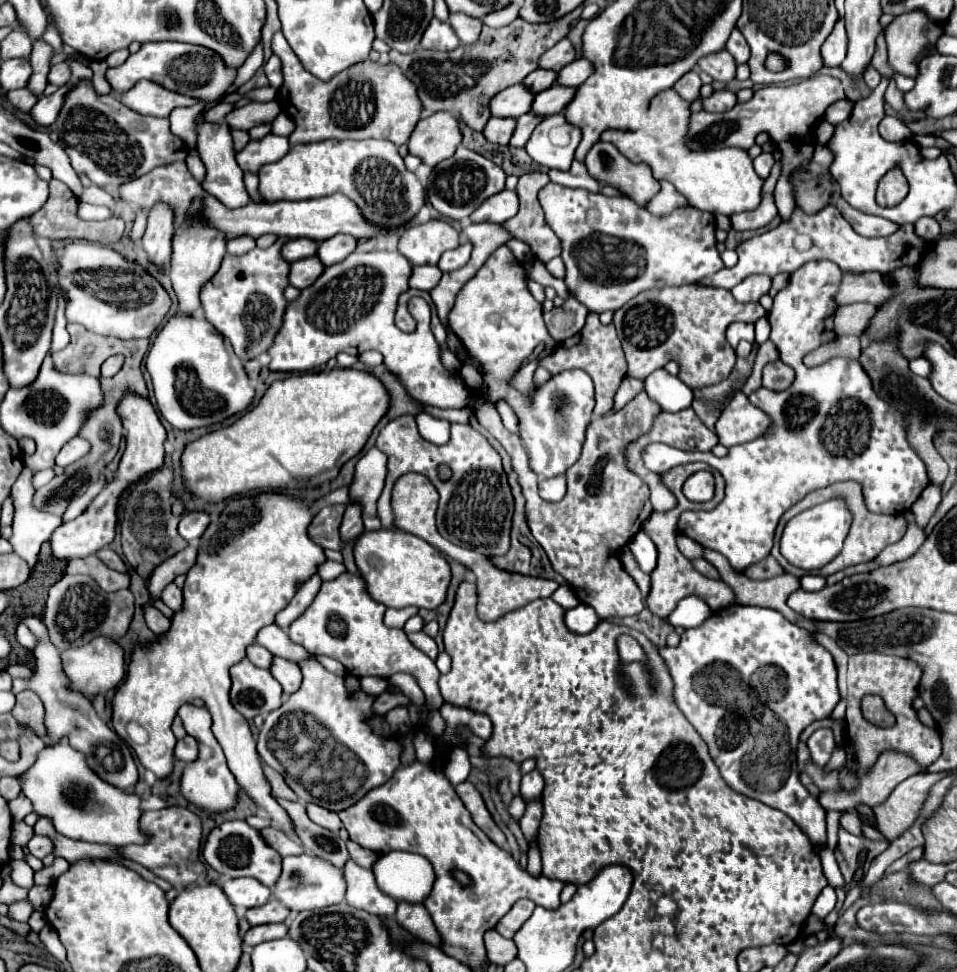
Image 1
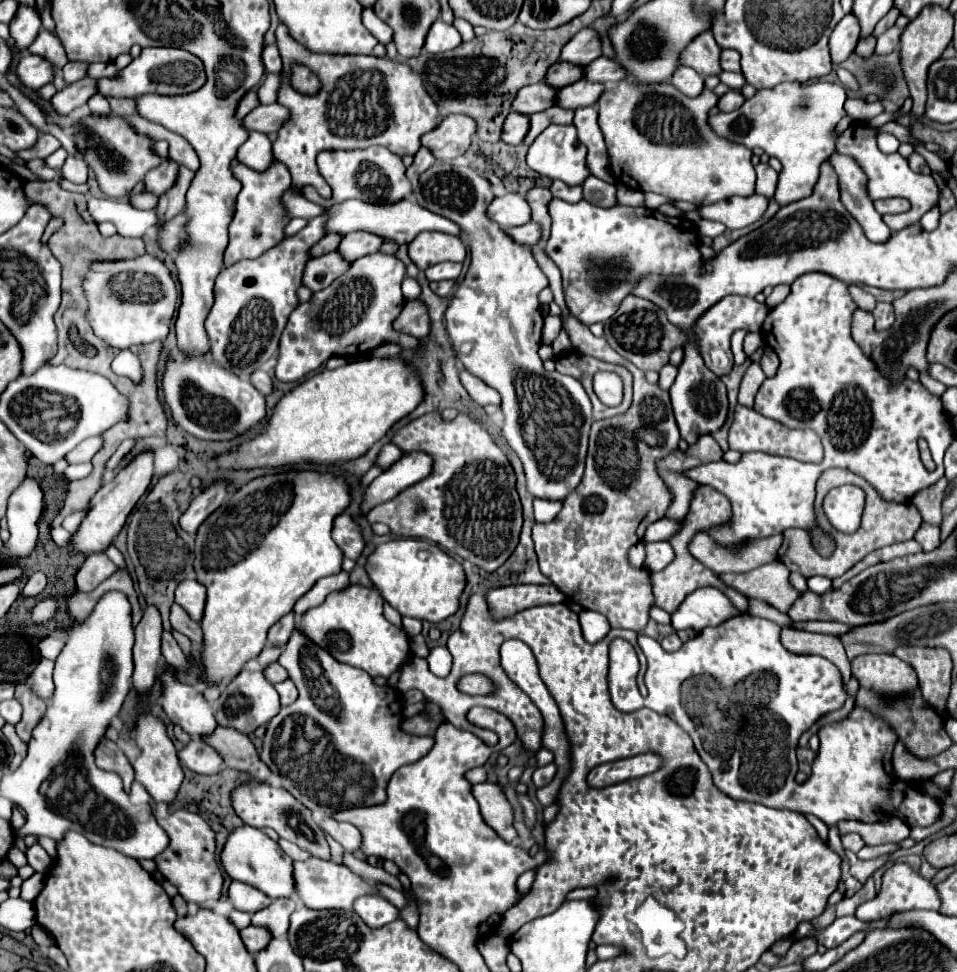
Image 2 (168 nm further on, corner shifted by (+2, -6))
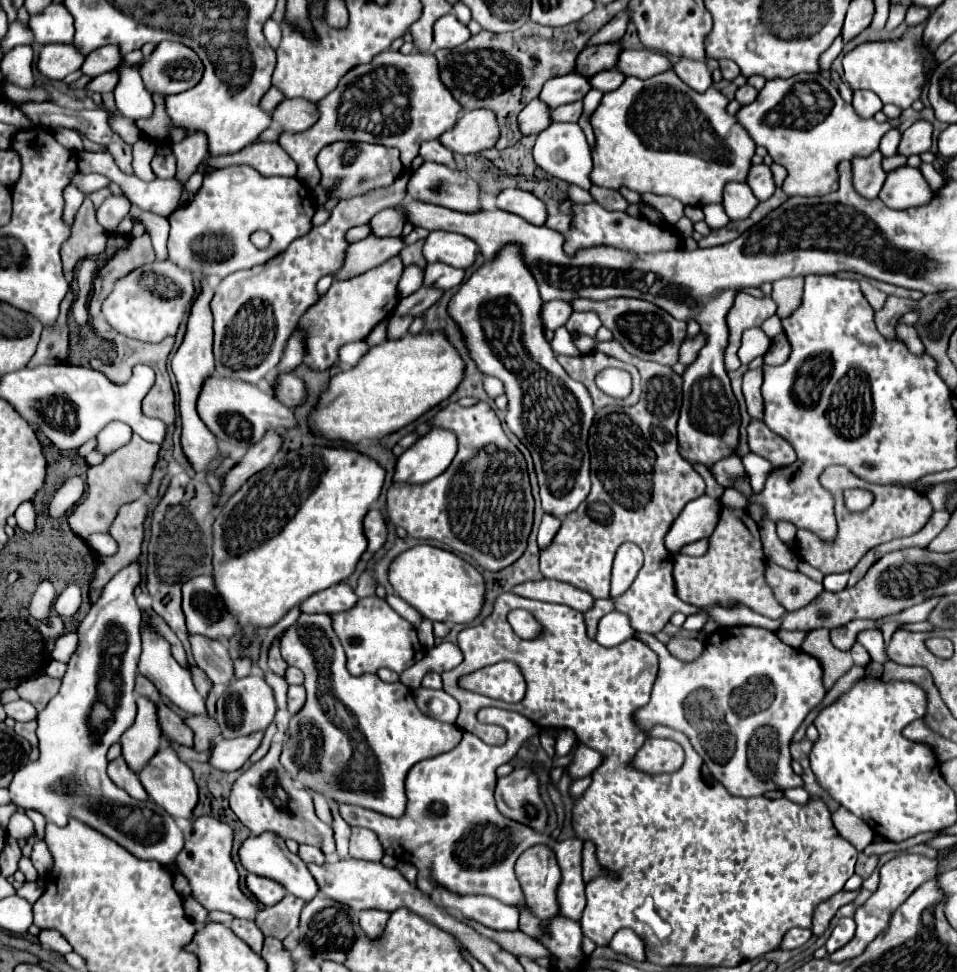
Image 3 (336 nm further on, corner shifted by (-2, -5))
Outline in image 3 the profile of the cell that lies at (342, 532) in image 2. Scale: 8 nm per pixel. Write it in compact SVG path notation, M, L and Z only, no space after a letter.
M370 509L366 519L364 519L364 531L368 537L368 551L376 553L388 537L388 529L386 529L386 519L382 515L380 509Z

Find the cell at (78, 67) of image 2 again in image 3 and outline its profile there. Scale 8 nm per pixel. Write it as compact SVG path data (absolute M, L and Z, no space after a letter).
M104 45L96 51L92 51L86 61L84 61L84 75L90 75L90 77L96 77L96 75L102 75L106 71L112 71L116 69L118 65L124 63L124 57L120 53L120 47L118 45Z

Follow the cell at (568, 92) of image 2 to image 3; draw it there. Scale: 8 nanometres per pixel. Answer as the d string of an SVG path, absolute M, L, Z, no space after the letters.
M614 67L614 69L608 69L608 71L596 73L596 75L590 79L590 83L592 83L594 89L600 89L602 93L608 93L608 91L618 89L624 79L626 79L626 75L620 73L620 69Z

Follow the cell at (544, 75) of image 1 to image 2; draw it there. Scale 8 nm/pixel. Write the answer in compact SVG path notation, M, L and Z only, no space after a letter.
M556 62L548 68L544 82L552 88L564 88L568 84L574 84L582 78L582 66L574 66L574 64L564 64L564 62Z

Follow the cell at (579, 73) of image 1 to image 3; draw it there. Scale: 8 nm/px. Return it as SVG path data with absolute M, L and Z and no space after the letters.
M628 49L620 53L618 69L624 75L634 75L638 79L648 79L652 75L672 69L670 59L664 53L652 49Z

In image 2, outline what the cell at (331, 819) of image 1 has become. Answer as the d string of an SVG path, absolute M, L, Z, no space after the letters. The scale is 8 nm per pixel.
M324 818L318 824L326 834L330 834L336 842L340 842L344 848L348 848L348 852L360 848L360 832L346 822L336 822L334 818Z

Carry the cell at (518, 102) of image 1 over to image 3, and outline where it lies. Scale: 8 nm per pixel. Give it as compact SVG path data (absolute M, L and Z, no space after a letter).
M568 73L556 79L550 79L548 83L544 83L544 91L540 93L540 99L544 99L544 103L548 103L552 109L566 105L566 103L574 103L578 99L584 99L584 95L592 89L590 79L580 75L580 73Z

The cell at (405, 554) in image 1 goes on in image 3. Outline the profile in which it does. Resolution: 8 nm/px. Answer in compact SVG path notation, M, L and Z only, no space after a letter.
M418 545L414 549L404 551L390 565L388 577L394 587L394 593L398 593L430 621L472 623L484 607L486 583L482 575L462 557L438 547Z

